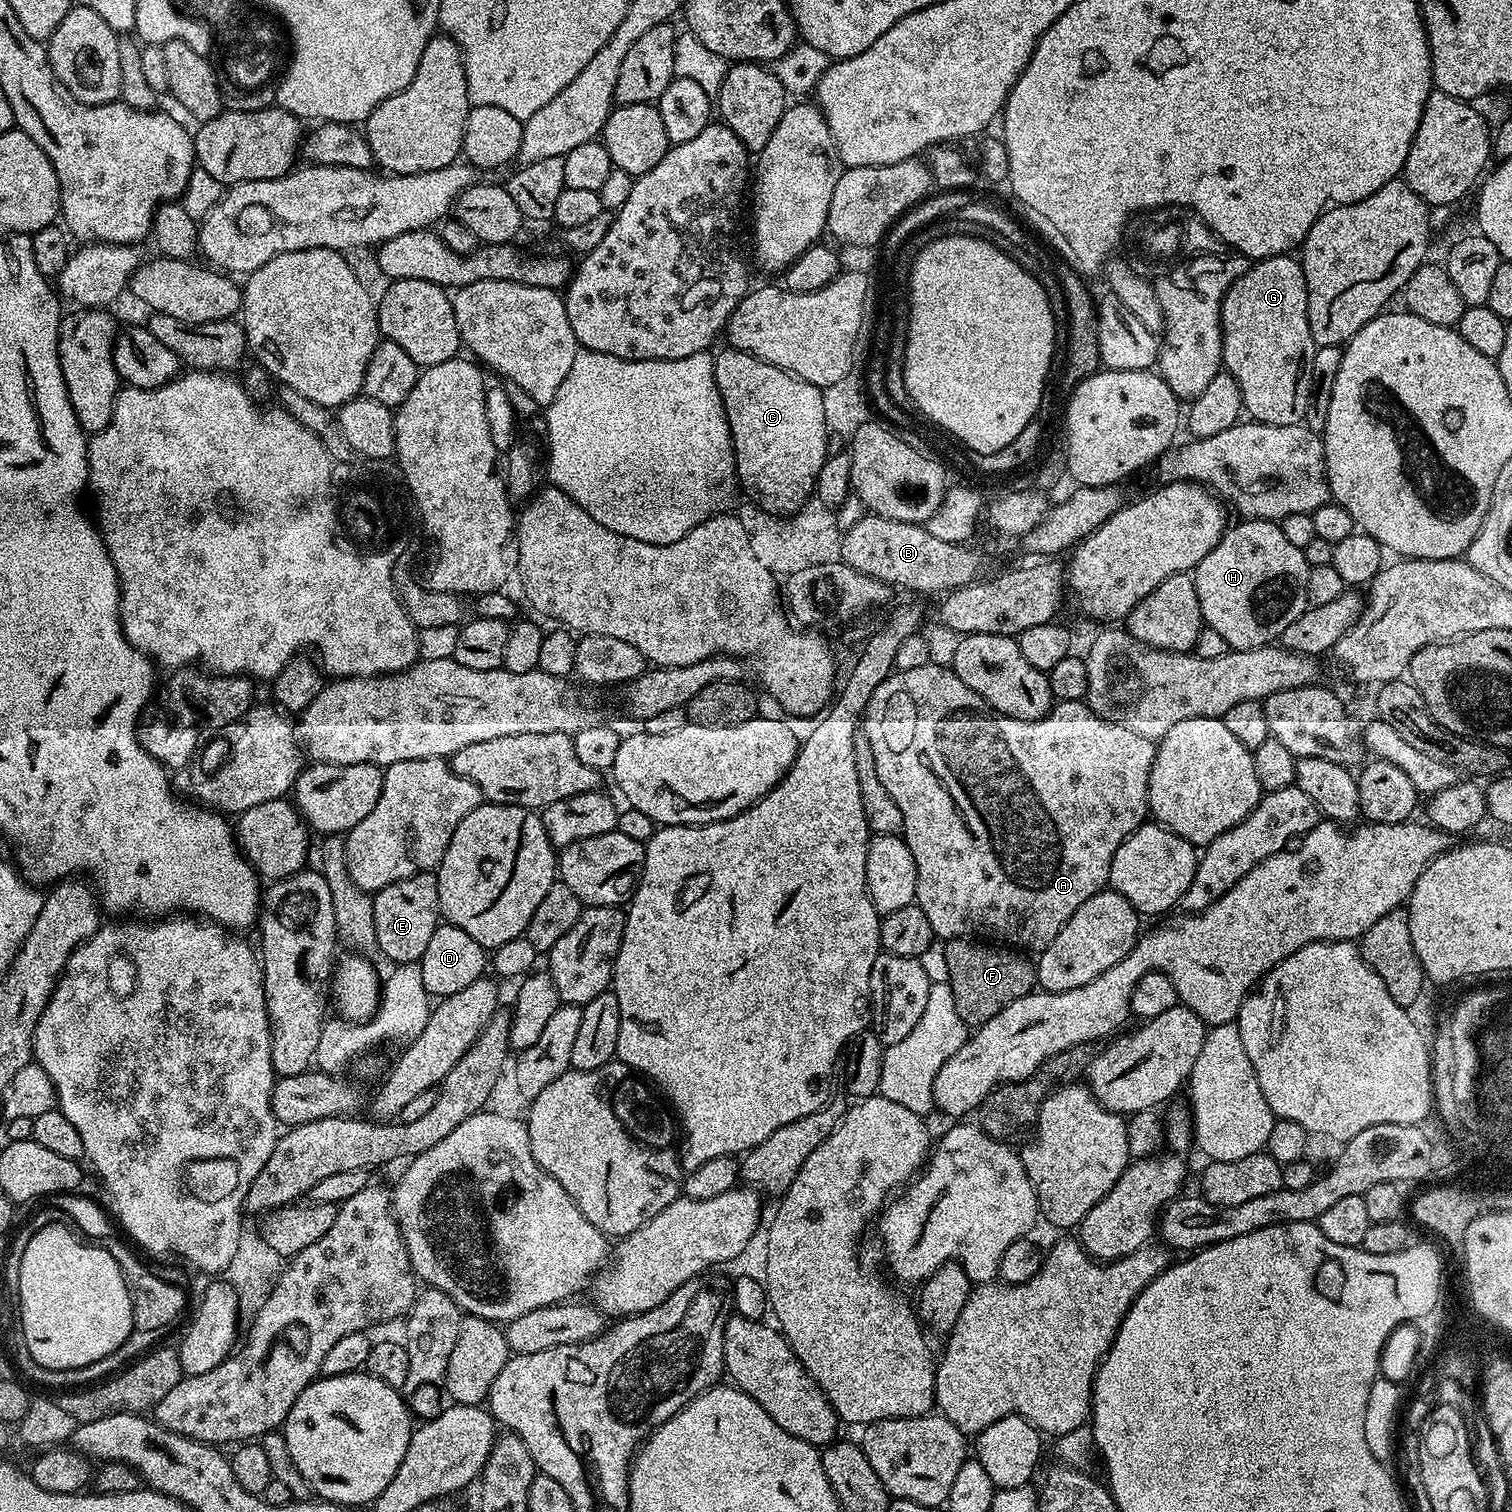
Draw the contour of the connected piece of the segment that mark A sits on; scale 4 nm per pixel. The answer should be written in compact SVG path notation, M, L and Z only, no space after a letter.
M929 662L916 669L893 671L884 679L882 686L870 694L870 702L862 714L862 736L870 742L870 750L874 750L874 766L878 770L878 778L882 778L882 786L886 786L890 798L898 802L898 810L902 810L902 835L906 846L910 846L910 854L914 854L918 874L914 902L929 919L933 937L940 939L941 936L944 942L977 936L1032 954L1043 952L1054 938L1058 938L1058 930L1070 922L1074 910L1078 910L1086 898L1094 898L1094 894L1109 887L1110 866L1118 846L1122 846L1124 839L1134 834L1134 830L1138 830L1150 816L1148 783L1156 757L1156 744L1150 738L1142 738L1142 734L1134 734L1134 730L1125 724L1104 719L1084 700L1059 701L1041 720L1015 720L996 712L981 696L974 694L974 690L970 690L970 686L966 686L951 667L944 665L943 668L936 662Z

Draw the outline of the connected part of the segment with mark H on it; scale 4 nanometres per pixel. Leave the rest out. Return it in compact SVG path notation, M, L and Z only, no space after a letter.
M1241 519L1225 531L1222 539L1202 558L1202 562L1194 570L1200 612L1204 615L1204 623L1209 628L1218 630L1222 638L1226 638L1229 649L1263 648L1279 641L1282 630L1290 626L1305 608L1307 600L1308 563L1304 550L1291 544L1282 534L1279 523L1270 520Z

